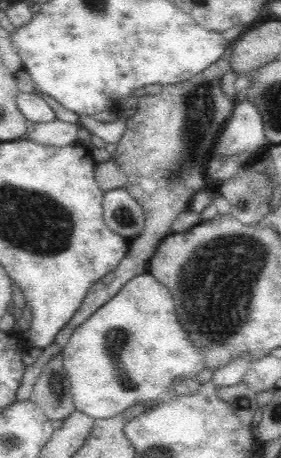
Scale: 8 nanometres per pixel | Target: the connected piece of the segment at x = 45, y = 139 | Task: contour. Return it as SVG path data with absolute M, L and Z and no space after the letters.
M56 118L46 123L36 123L23 140L50 146L73 145L77 142L78 128L78 125Z

